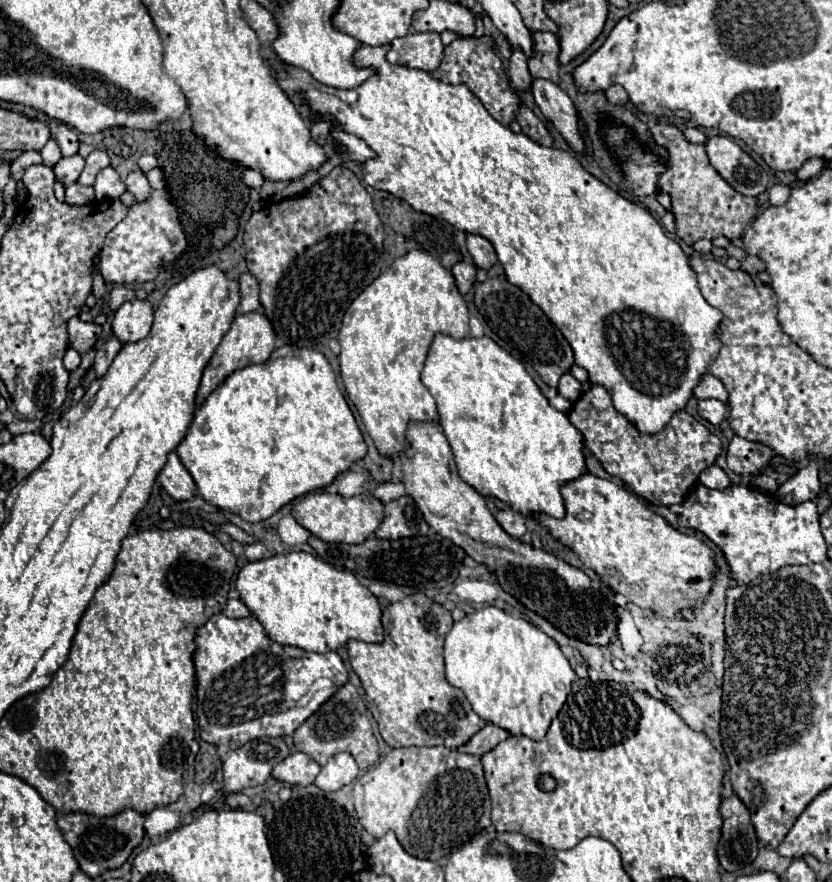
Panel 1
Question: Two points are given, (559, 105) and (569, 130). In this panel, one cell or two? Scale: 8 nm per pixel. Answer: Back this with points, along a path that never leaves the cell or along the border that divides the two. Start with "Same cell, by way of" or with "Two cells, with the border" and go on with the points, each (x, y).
Same cell, by way of (559, 119)

